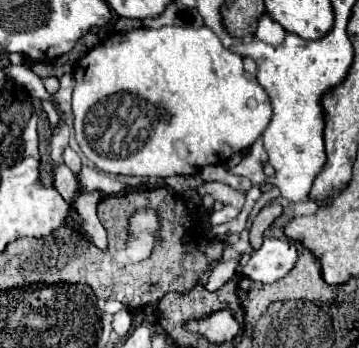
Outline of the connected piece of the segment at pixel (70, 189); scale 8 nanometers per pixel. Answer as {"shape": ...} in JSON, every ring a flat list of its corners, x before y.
{"shape":[[59,165,55,169,55,189,61,193,61,197,67,203,73,203,77,199,79,193,79,185,77,185,77,177,71,173,69,167]]}

